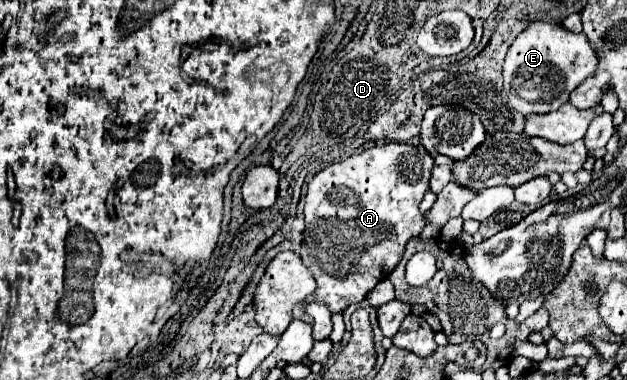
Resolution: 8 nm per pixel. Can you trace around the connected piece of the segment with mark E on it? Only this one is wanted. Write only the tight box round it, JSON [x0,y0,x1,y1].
[504,23,596,115]

